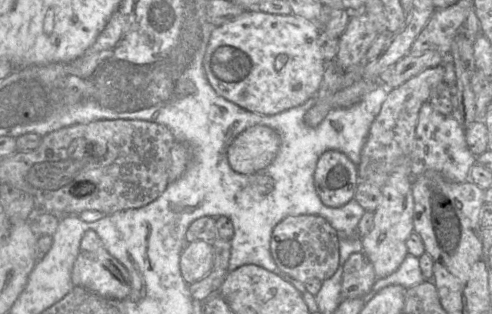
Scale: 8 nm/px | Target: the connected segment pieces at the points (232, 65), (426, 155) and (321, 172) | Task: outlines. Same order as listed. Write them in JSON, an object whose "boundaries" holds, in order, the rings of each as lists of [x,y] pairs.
{"boundaries":[[[[247,9],[237,18],[214,28],[203,60],[204,71],[218,95],[248,111],[274,115],[316,95],[327,66],[318,46],[318,37],[319,30],[315,25],[301,16]]],[[[426,101],[421,106],[414,148],[410,158],[410,172],[412,178],[423,174],[427,170],[439,172],[446,180],[462,183],[469,180],[469,172],[476,163],[476,157],[470,152],[465,139],[465,129],[453,115],[439,113]]],[[[327,150],[318,159],[314,188],[321,202],[338,208],[354,198],[358,184],[357,166],[342,152]]]]}

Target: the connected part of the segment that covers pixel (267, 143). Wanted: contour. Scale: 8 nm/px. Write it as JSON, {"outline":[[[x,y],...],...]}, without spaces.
{"outline":[[[256,125],[240,133],[227,150],[230,167],[239,174],[263,171],[276,157],[281,140],[278,133],[265,125]]]}

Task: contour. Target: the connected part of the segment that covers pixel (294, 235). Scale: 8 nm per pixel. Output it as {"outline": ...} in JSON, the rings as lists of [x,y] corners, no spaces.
{"outline":[[[288,216],[272,231],[270,253],[277,267],[293,279],[301,283],[312,278],[324,281],[336,272],[339,265],[339,234],[321,216]]]}

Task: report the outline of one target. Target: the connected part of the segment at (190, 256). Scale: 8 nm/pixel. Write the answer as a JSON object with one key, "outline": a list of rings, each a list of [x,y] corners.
{"outline":[[[197,240],[185,245],[179,260],[180,273],[184,281],[190,285],[203,277],[213,265],[213,249],[210,242]]]}

